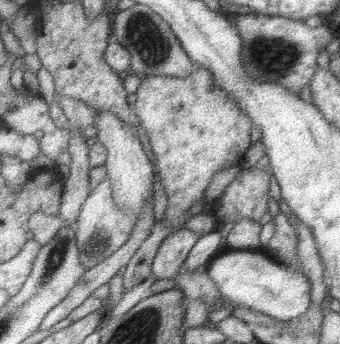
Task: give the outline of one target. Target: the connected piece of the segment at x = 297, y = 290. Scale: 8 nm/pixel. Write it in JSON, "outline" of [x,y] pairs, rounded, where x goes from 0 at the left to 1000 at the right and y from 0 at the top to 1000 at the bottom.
{"outline":[[[662,724],[656,735],[632,741],[603,794],[638,828],[656,869],[721,887],[738,904],[791,916],[815,933],[862,933],[879,916],[903,916],[903,904],[915,898],[915,823],[903,817],[903,799],[826,776],[821,765],[774,747],[768,735]]]}

